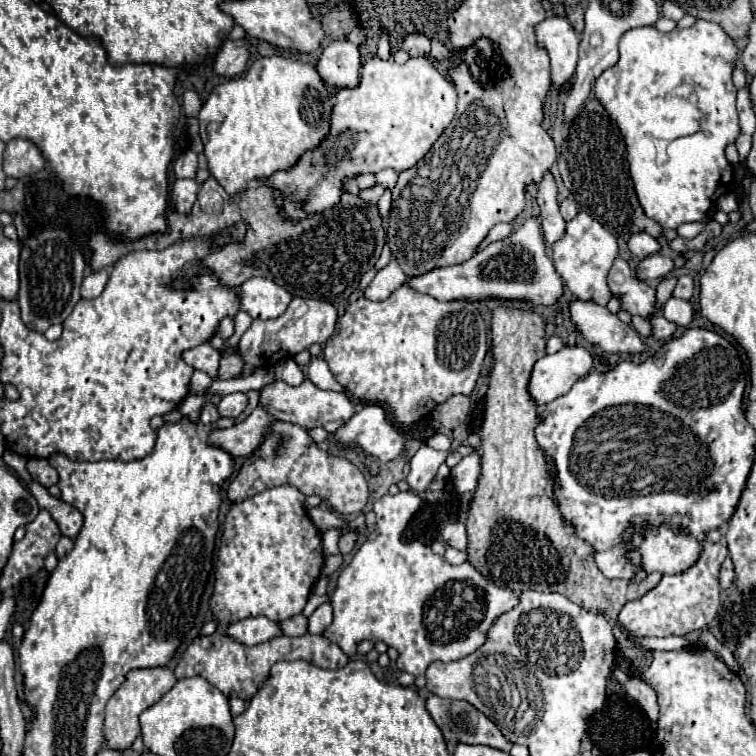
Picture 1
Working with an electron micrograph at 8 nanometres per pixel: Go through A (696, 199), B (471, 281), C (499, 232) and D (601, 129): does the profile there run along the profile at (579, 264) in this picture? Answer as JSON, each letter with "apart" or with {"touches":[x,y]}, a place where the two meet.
{"A":"apart","B":{"touches":[554,265]},"C":"apart","D":{"touches":[599,222]}}

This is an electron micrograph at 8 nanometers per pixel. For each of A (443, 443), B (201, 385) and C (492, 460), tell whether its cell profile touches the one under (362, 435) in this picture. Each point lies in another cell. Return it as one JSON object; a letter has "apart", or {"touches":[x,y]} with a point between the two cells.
{"A":"apart","B":"apart","C":"apart"}

